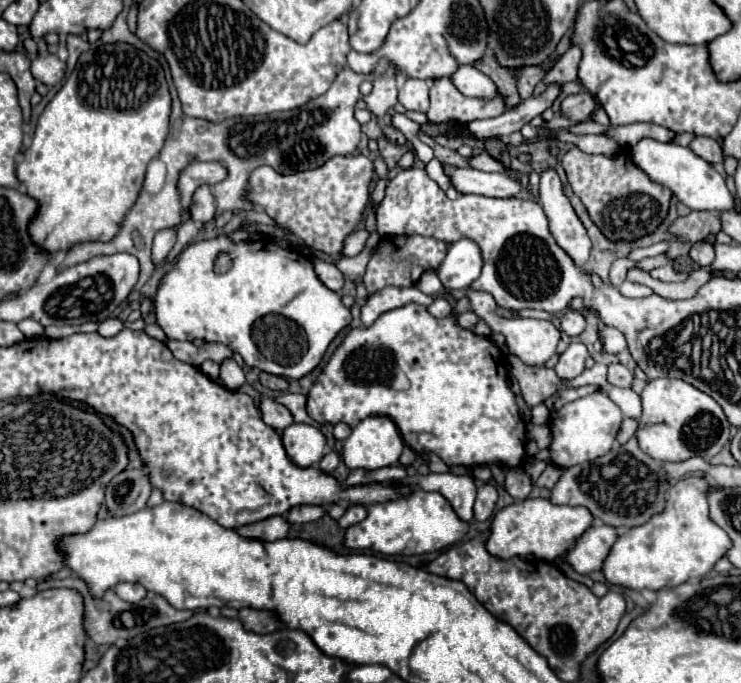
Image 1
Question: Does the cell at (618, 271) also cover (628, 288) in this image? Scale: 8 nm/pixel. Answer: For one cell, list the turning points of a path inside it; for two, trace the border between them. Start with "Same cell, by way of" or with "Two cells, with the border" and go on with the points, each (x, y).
Two cells, with the border (618, 288), (620, 287), (620, 285), (622, 285), (622, 283), (624, 283), (624, 281), (627, 280)

